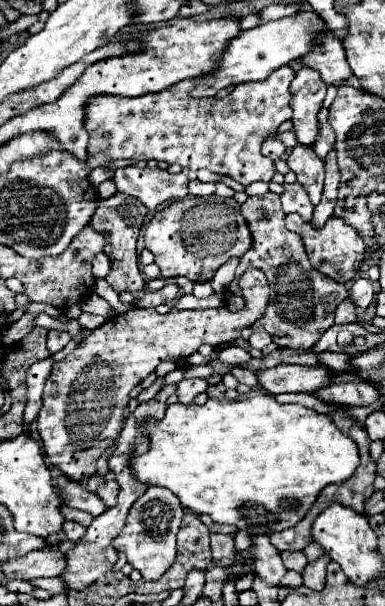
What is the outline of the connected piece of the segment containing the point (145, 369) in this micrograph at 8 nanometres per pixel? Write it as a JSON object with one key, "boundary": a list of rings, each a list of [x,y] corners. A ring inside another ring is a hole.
{"boundary":[[[257,268],[245,270],[239,279],[245,298],[245,308],[229,312],[227,308],[213,310],[177,310],[157,314],[151,310],[129,310],[107,320],[101,328],[93,330],[67,358],[53,364],[51,376],[45,382],[43,406],[37,416],[37,430],[43,440],[49,464],[57,466],[71,480],[83,480],[97,472],[97,458],[115,442],[123,424],[129,392],[145,380],[163,360],[185,360],[201,344],[219,346],[233,342],[241,330],[251,326],[269,302],[269,282]],[[81,452],[87,452],[85,458]]]}

